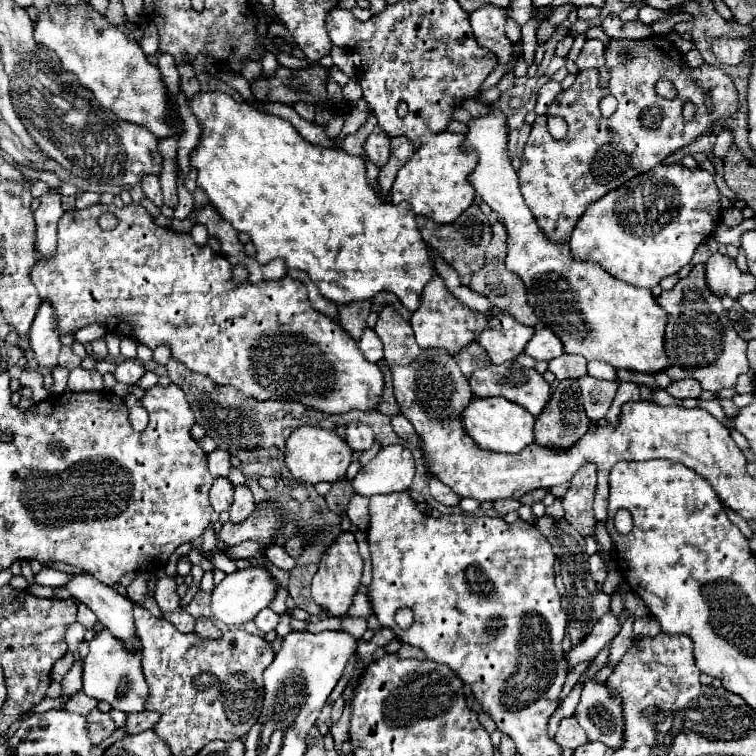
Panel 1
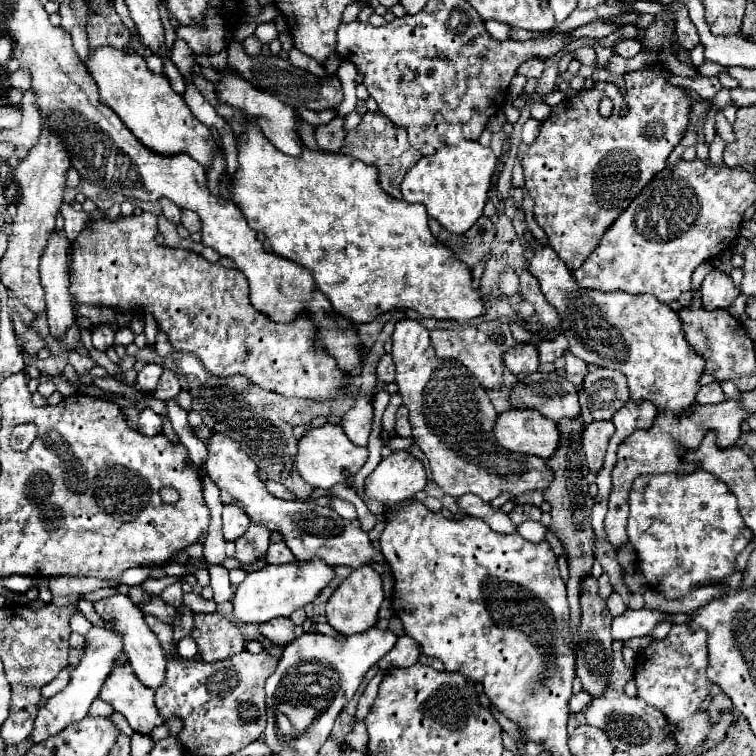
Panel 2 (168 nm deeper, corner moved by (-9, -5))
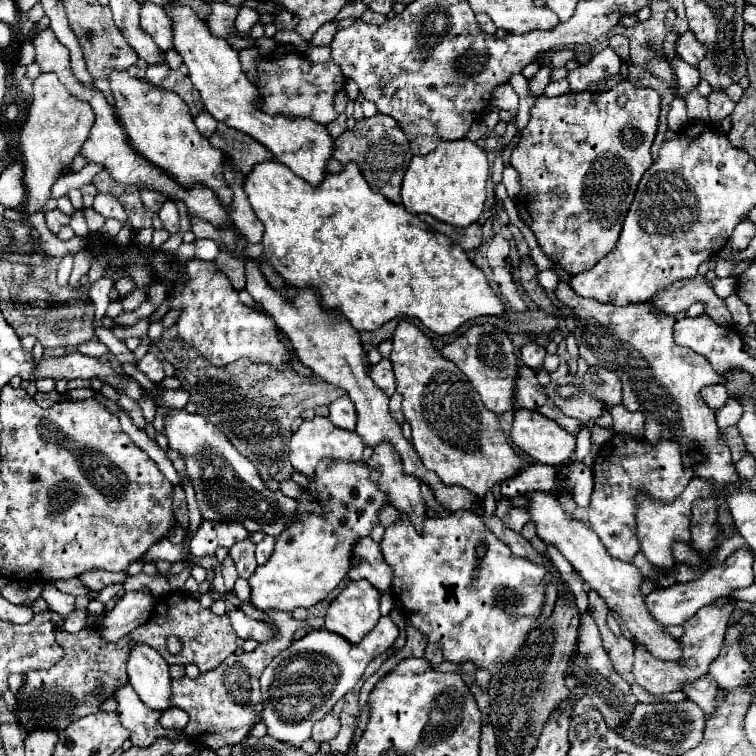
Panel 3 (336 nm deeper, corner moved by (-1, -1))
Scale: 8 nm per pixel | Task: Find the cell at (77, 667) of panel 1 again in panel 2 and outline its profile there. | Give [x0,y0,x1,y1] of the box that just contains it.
[31,627,123,743]

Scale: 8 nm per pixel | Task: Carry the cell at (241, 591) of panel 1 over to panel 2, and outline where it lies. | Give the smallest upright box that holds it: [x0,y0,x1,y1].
[233,559,333,623]

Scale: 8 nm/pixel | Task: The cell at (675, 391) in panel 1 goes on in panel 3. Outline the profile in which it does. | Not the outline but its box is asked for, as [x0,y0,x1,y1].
[701,385,727,411]

